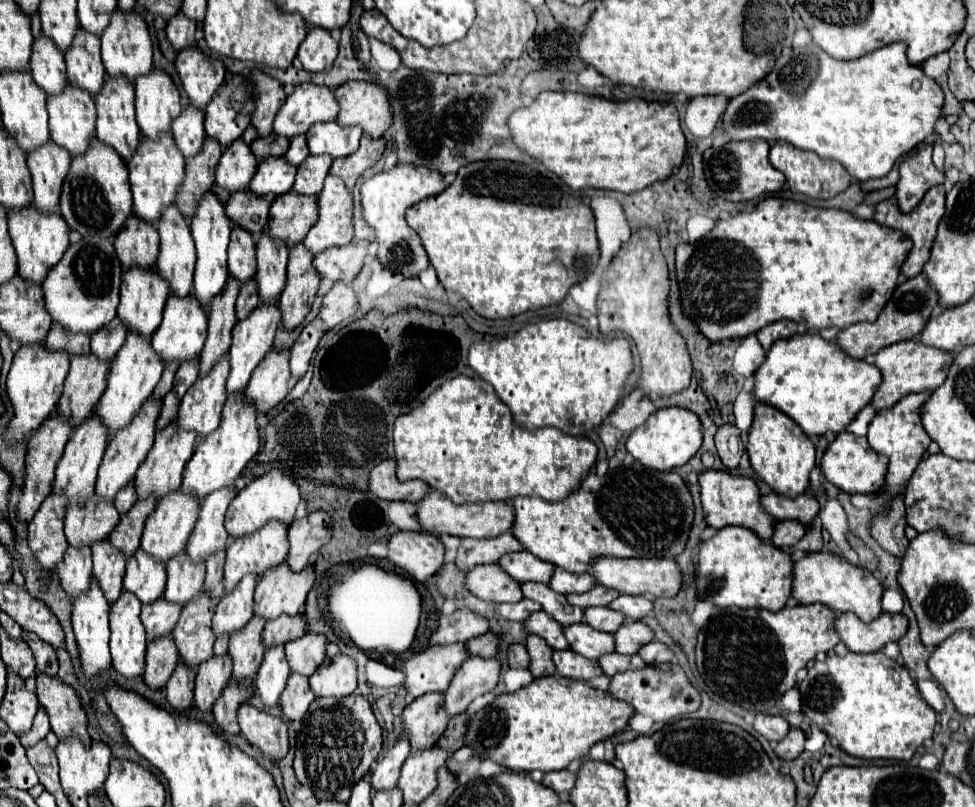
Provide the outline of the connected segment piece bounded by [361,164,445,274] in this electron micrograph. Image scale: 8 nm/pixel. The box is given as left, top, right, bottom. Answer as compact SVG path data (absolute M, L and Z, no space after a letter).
M395 164L391 170L383 170L363 182L363 216L377 232L377 260L381 260L387 268L397 268L397 272L405 274L419 274L429 266L429 258L421 244L421 238L413 228L409 228L405 212L419 200L439 194L443 188L445 184L439 172L433 172L431 168L417 168L413 164Z

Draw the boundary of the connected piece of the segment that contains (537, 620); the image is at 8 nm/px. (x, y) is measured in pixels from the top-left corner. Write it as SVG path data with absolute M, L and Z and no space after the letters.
M543 610L535 612L529 620L525 620L525 628L527 628L527 632L537 634L543 640L547 640L547 644L553 650L567 650L569 648L569 643L565 640L565 634L563 634L563 626L557 624L557 620L553 620Z

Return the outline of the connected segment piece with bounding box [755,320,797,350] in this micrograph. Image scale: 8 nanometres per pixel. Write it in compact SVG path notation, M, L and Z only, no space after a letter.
M779 320L779 322L773 322L765 328L761 328L761 332L757 332L757 340L761 342L761 346L765 350L769 350L777 340L781 338L789 338L797 332L797 324L793 320Z

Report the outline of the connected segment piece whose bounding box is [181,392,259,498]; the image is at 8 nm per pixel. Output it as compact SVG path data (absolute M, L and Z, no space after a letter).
M237 392L233 400L225 402L221 414L221 428L209 436L209 440L199 440L193 458L189 460L185 474L183 474L183 492L195 492L199 498L205 498L213 490L223 486L233 486L235 478L241 474L245 464L257 454L259 450L259 430L255 424L257 412L245 404L245 392Z

